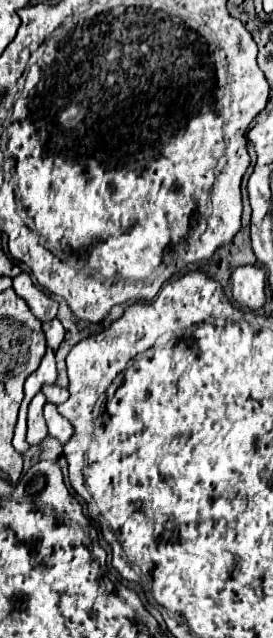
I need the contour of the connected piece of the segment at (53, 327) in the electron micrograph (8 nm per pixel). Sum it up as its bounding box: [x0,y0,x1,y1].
[42,318,64,350]

